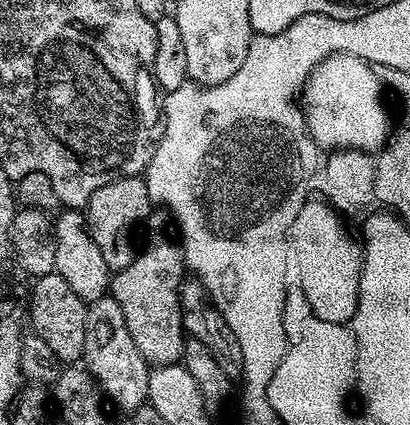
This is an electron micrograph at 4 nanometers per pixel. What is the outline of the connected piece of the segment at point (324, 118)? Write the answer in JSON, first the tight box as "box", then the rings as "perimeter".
{"box":[303,56,391,154],"perimeter":[[[329,56],[313,69],[309,79],[305,81],[303,111],[309,135],[321,140],[322,144],[345,144],[350,150],[361,153],[373,154],[384,149],[391,136],[391,127],[389,128],[389,116],[385,113],[385,100],[381,97],[381,88],[383,89],[383,81],[377,75],[374,65],[360,60],[358,56]]]}

